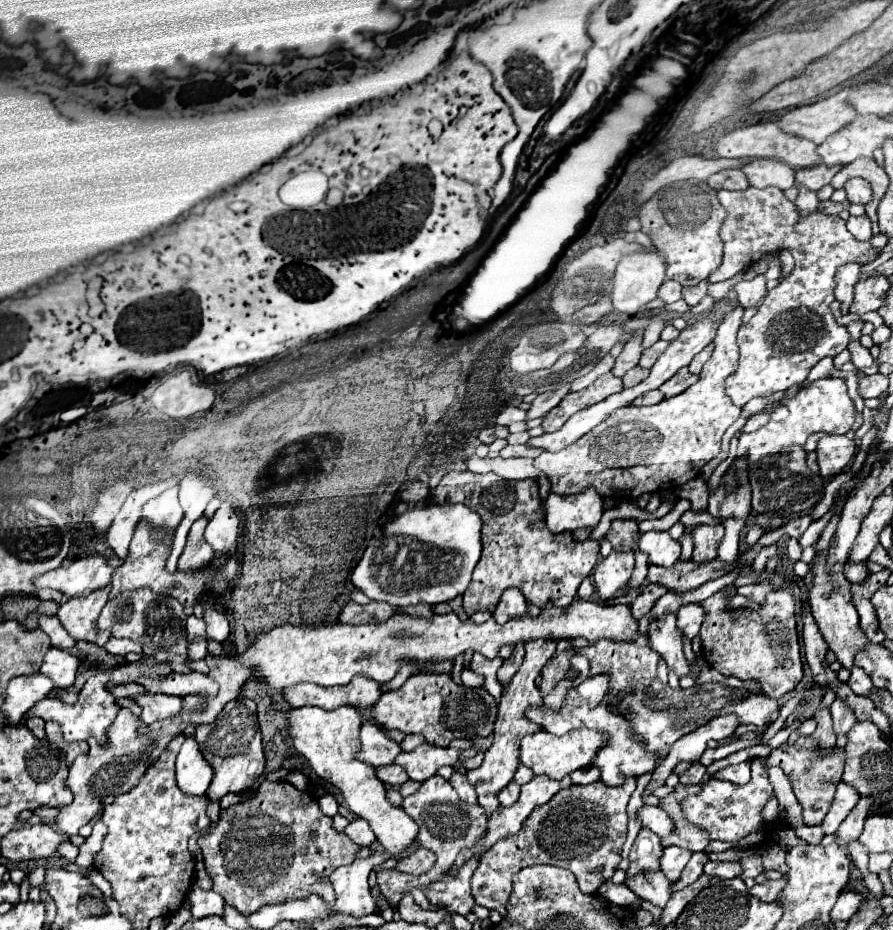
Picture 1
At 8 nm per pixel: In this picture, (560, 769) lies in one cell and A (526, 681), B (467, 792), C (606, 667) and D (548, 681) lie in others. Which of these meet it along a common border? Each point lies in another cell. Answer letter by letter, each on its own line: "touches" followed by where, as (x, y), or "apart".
A: touches (522, 741)
B: apart
C: apart
D: apart

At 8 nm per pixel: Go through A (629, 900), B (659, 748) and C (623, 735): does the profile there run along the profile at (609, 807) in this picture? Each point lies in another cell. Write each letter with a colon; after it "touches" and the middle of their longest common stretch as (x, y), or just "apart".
A: touches (601, 884)
B: apart
C: touches (619, 784)

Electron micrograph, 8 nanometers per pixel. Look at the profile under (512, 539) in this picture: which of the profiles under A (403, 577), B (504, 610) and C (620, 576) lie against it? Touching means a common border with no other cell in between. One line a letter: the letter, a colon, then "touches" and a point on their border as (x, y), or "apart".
A: touches (480, 532)
B: touches (508, 589)
C: touches (594, 565)

